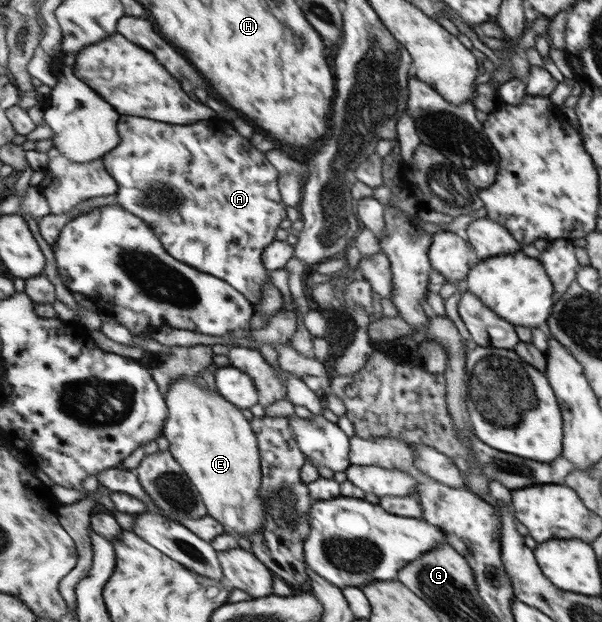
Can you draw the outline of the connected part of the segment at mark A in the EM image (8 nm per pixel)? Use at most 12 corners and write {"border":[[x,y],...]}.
{"border":[[121,116],[119,204],[257,305],[289,206],[237,130]]}

